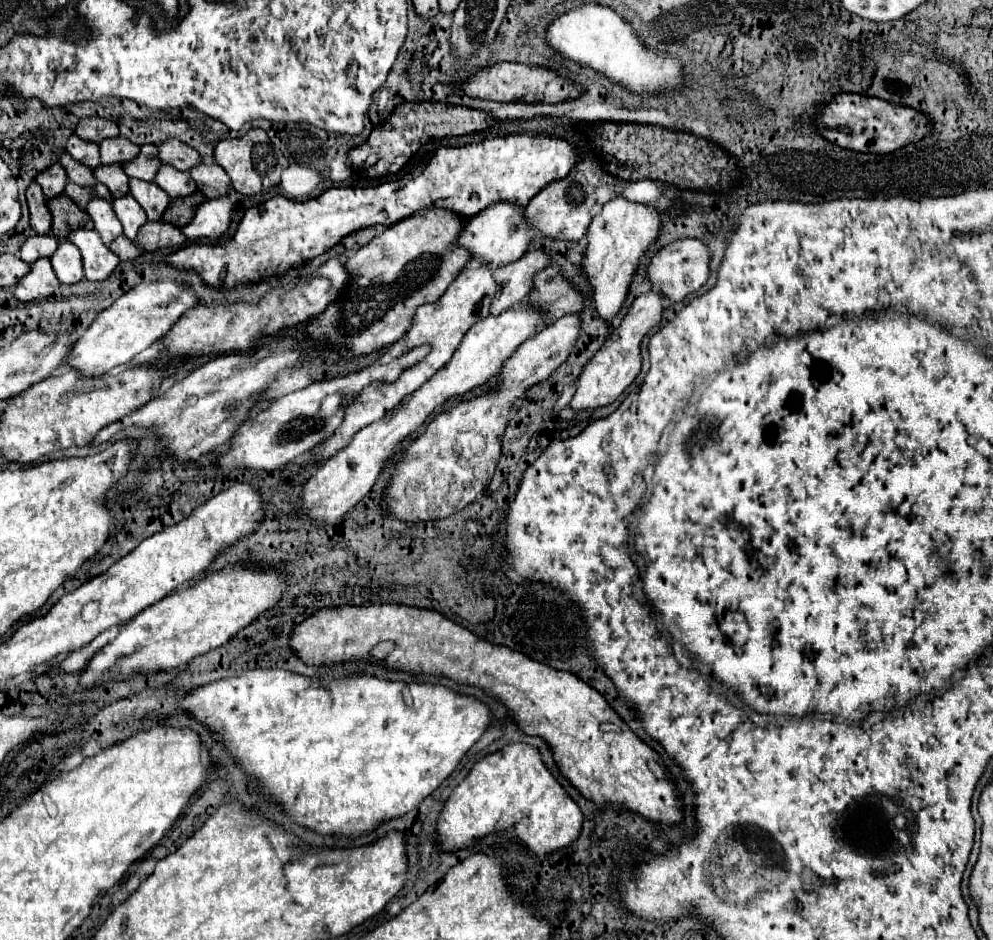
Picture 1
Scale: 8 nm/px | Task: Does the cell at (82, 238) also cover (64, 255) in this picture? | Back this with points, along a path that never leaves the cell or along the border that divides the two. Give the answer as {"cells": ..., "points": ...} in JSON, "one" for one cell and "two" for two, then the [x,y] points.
{"cells":"two","points":[[59,243],[70,242],[76,245],[76,247],[78,247],[79,252],[82,256],[83,278]]}

